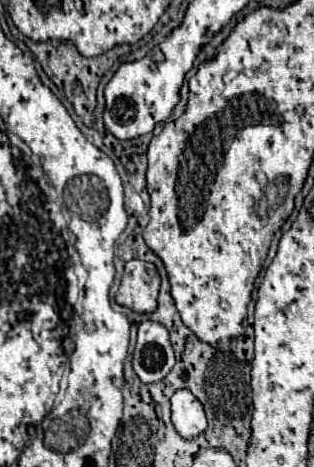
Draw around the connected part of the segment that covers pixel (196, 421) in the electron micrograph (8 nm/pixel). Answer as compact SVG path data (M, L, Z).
M181 389L171 397L171 423L187 441L197 439L207 429L203 405L191 391Z

